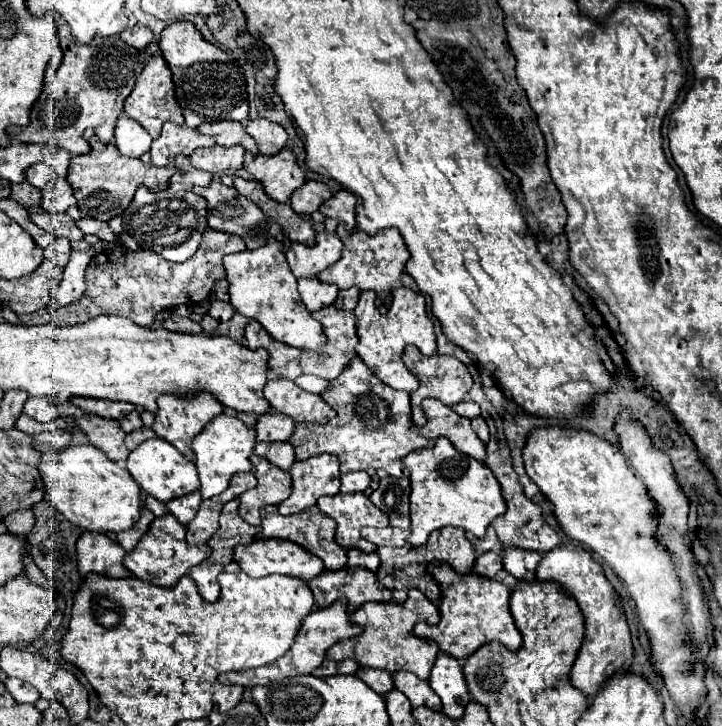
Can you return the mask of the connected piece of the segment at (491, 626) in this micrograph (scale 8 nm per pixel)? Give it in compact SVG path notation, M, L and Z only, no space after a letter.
M487 551L475 561L475 573L455 573L447 563L433 561L429 563L429 573L437 579L441 585L443 597L441 597L441 621L437 625L427 625L427 623L417 623L415 625L415 635L421 639L431 639L439 645L439 649L457 661L465 661L471 653L475 653L481 645L499 641L505 645L509 651L517 651L521 647L521 633L513 623L511 611L509 611L509 597L511 589L505 587L503 583L489 579L495 577L503 569L501 555L495 551Z

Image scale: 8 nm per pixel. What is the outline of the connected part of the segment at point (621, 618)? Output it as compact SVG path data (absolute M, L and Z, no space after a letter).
M563 543L551 549L551 553L545 553L541 559L537 573L537 581L543 579L557 579L561 585L561 591L571 595L583 617L585 617L585 639L581 645L581 651L577 653L577 659L571 669L571 681L577 689L581 689L585 695L595 695L603 681L623 669L633 659L633 645L631 645L631 631L627 625L627 619L621 611L619 597L613 589L613 585L607 581L603 567L593 559L591 551L577 543Z

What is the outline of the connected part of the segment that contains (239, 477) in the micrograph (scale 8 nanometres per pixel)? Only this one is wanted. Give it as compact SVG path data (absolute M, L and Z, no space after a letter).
M237 473L231 479L231 487L235 487L235 491L247 491L247 489L253 489L255 485L257 485L257 481L255 481L253 473Z

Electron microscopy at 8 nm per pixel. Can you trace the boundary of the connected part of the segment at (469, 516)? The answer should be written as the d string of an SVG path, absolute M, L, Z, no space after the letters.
M439 437L435 441L433 449L417 449L403 457L405 467L411 473L411 537L407 539L413 547L421 547L427 543L427 537L435 529L443 529L447 525L461 527L465 531L471 531L477 537L485 537L487 525L503 515L507 511L507 503L503 501L499 481L495 481L495 475L483 461L475 461L473 457L467 457L465 453L459 453L447 437Z

